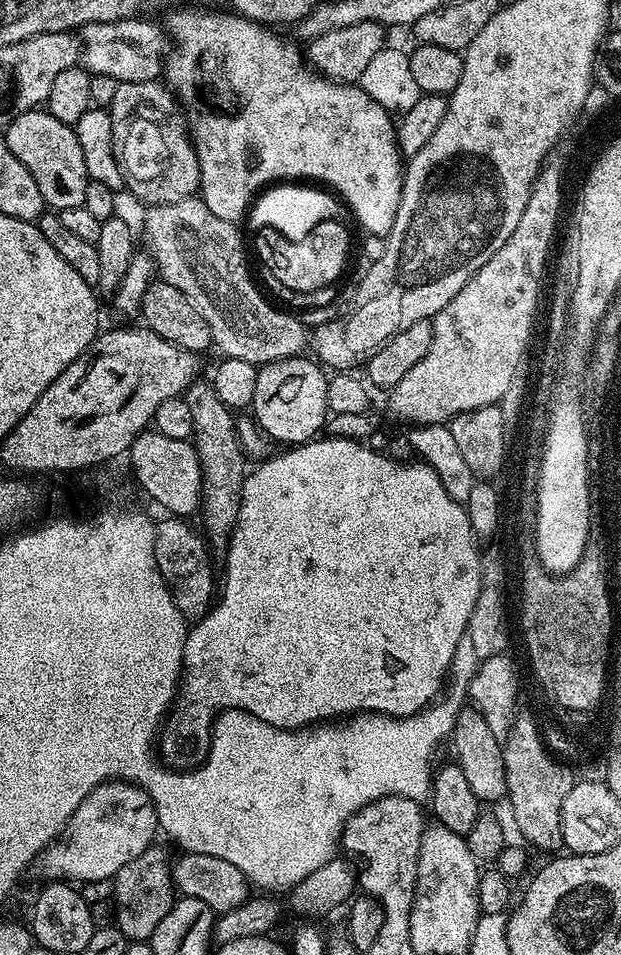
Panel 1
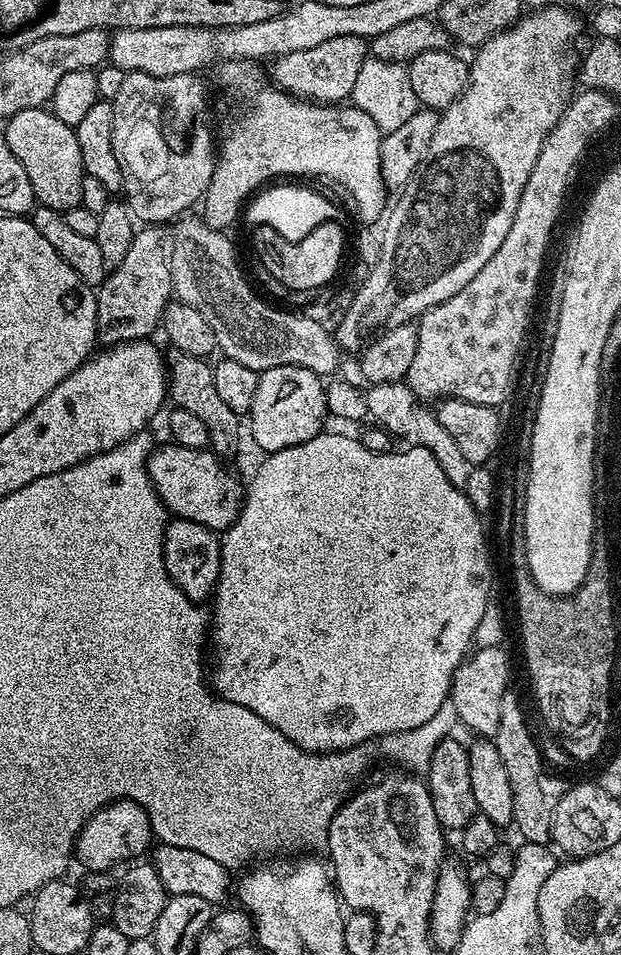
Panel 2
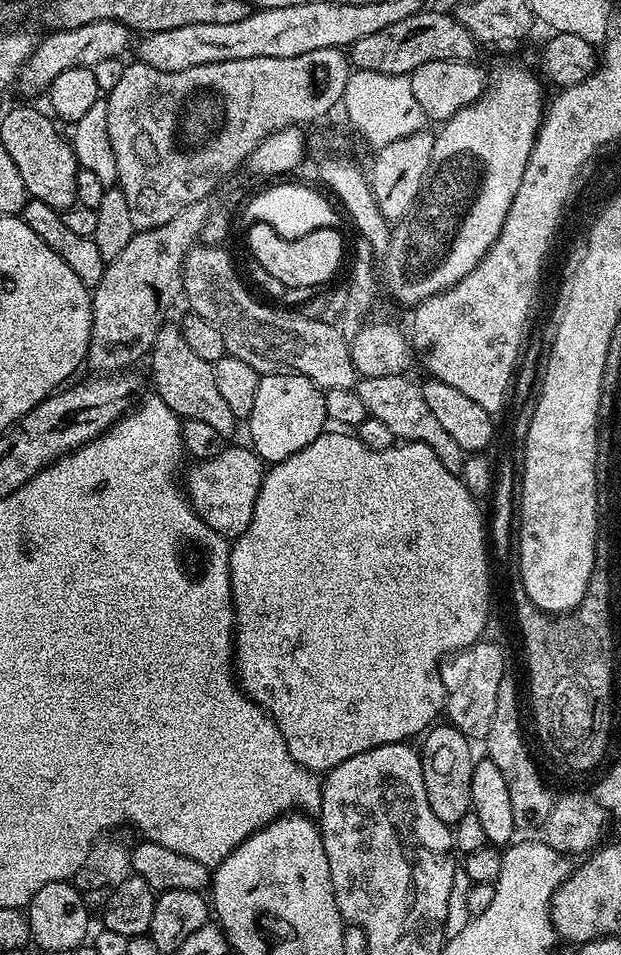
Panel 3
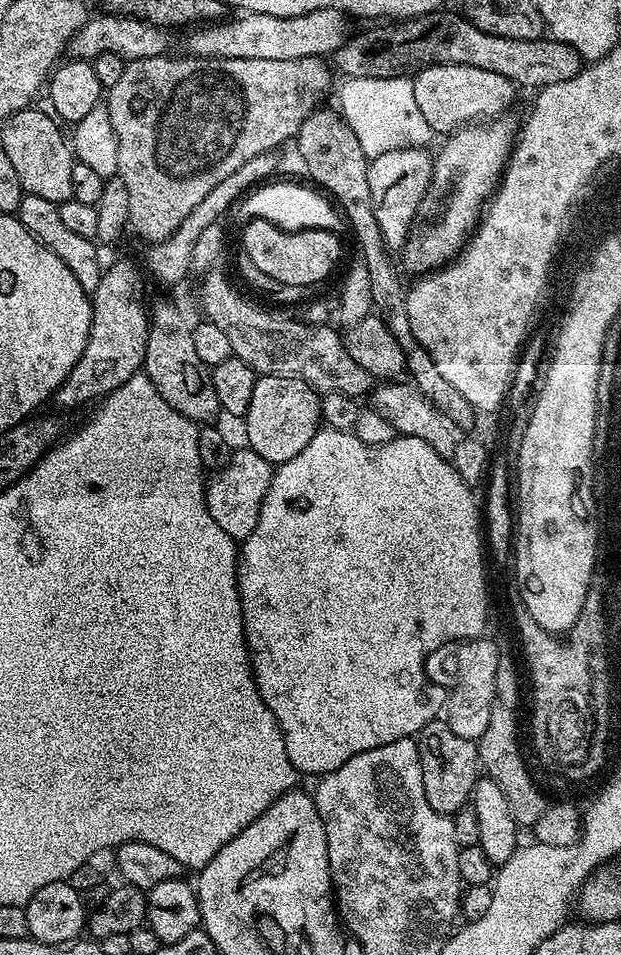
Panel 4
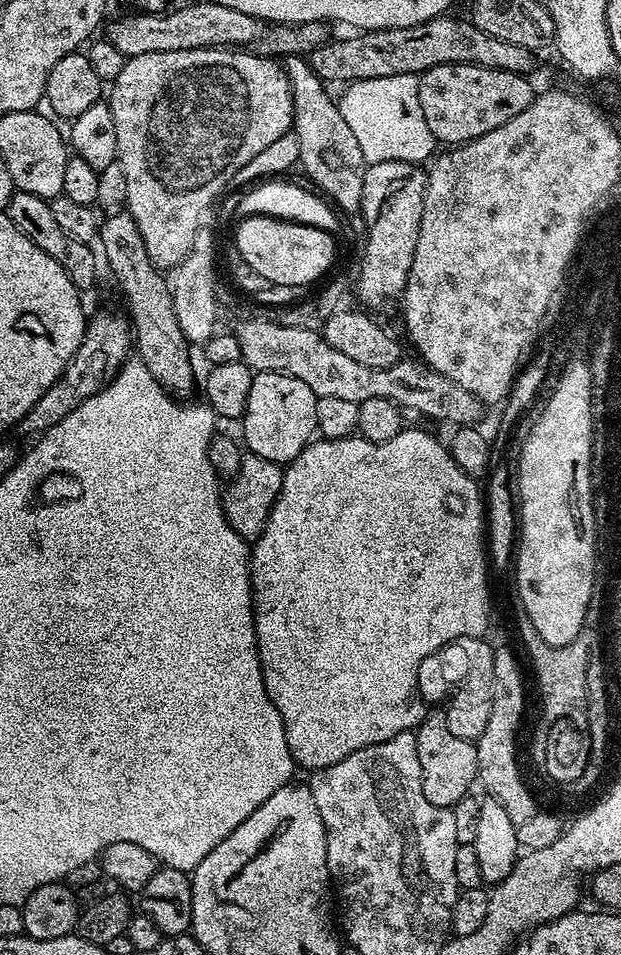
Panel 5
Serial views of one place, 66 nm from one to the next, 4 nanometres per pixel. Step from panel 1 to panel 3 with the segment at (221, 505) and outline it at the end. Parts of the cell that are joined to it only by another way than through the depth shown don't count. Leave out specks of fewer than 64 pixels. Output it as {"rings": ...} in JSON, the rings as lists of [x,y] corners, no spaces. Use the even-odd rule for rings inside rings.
{"rings":[[[166,322],[158,330],[150,353],[155,395],[160,396],[172,412],[183,414],[190,420],[207,422],[213,430],[218,430],[220,436],[231,437],[231,432],[238,427],[238,421],[234,414],[230,414],[228,404],[214,382],[212,365],[194,354],[190,342],[186,342],[183,327],[179,323],[172,323]]]}

